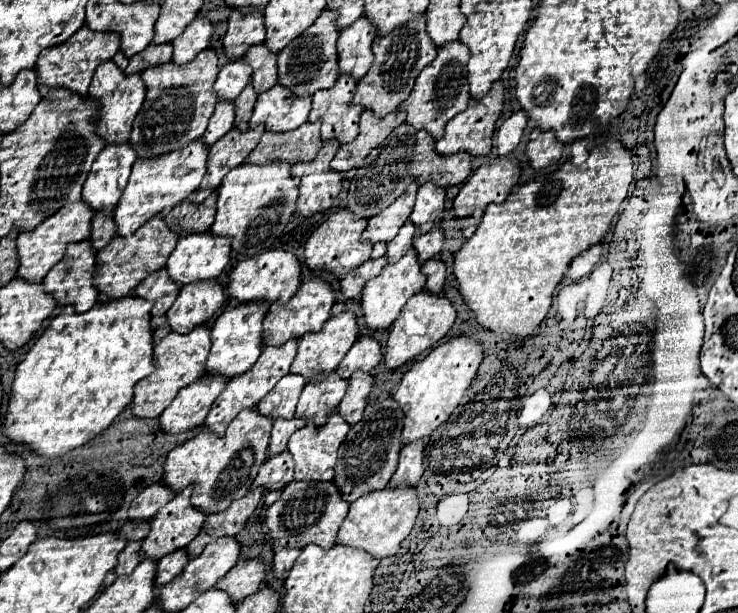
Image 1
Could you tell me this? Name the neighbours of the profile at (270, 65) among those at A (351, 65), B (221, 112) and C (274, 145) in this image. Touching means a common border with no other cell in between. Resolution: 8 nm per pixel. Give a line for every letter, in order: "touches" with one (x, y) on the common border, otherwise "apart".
A: apart
B: apart
C: apart

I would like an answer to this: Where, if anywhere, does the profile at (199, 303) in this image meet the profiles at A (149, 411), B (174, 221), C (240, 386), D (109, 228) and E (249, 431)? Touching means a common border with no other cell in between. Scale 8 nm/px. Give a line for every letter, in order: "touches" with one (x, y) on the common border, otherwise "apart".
A: touches (187, 331)
B: apart
C: apart
D: apart
E: apart

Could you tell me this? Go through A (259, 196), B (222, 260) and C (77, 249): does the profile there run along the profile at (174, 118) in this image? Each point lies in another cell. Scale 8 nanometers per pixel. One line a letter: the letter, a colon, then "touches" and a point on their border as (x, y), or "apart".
A: apart
B: apart
C: apart

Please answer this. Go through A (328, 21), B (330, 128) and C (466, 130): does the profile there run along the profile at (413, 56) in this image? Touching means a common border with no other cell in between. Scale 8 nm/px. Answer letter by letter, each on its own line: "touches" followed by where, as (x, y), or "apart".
A: apart
B: touches (354, 94)
C: apart

